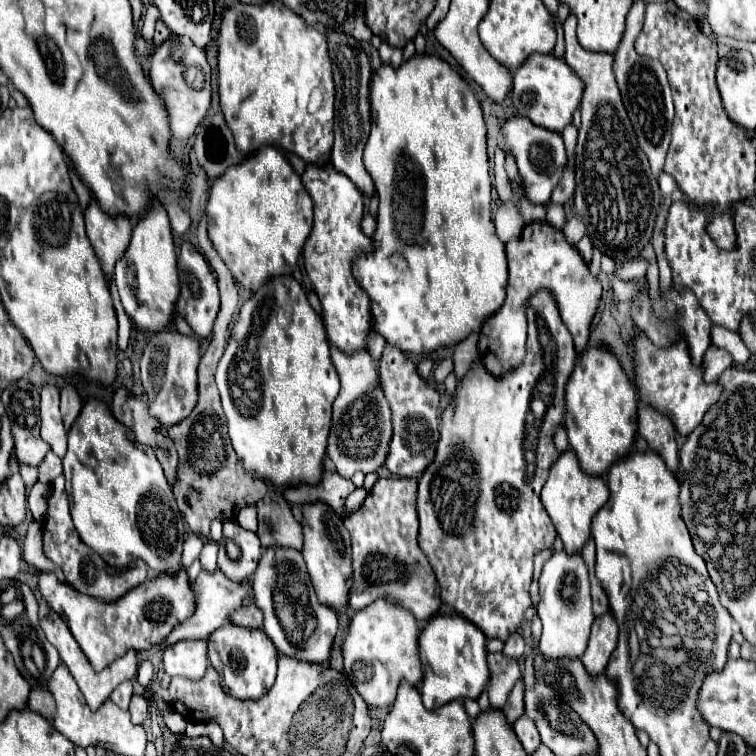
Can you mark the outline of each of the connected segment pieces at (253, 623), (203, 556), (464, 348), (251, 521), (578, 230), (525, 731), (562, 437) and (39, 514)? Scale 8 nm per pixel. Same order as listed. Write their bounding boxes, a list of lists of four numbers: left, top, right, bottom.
[[232,604,262,628],[200,540,218,570],[452,332,478,380],[236,506,258,530],[562,216,586,246],[512,716,540,754],[554,424,568,452],[28,482,48,522]]

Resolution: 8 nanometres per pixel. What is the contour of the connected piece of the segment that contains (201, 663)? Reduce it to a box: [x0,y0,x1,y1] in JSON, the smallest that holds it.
[164,640,208,680]

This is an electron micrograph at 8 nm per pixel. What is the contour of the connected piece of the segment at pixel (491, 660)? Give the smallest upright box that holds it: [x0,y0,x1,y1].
[488,652,522,708]

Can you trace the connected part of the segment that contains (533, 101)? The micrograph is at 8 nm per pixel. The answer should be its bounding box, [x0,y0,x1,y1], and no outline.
[512,54,582,134]

